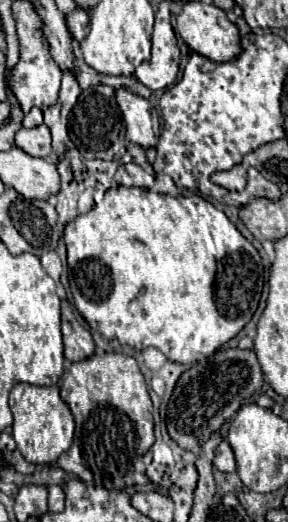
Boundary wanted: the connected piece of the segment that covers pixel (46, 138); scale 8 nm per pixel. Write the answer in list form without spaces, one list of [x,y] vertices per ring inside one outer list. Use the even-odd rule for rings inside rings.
[[[42,124],[38,128],[20,128],[16,132],[16,146],[22,148],[26,154],[30,156],[38,156],[38,158],[46,158],[52,148],[50,148],[50,130]]]

